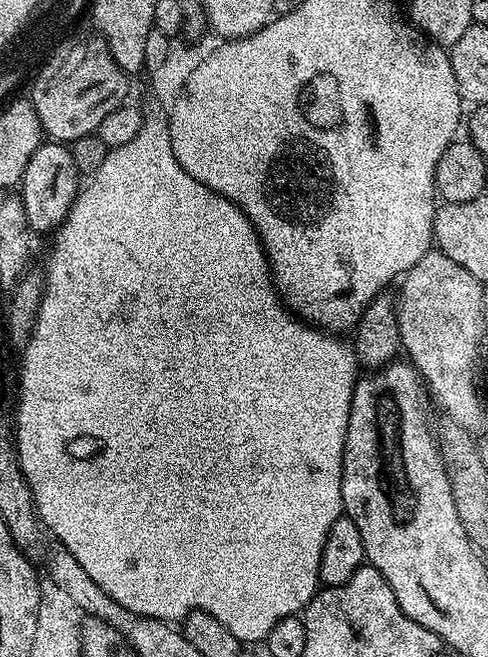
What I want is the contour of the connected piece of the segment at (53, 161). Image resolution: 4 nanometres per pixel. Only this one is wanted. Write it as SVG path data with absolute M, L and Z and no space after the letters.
M45 142L38 150L34 150L34 158L26 162L24 178L18 185L18 195L24 201L26 222L31 231L48 232L57 227L67 216L72 203L82 188L82 176L74 166L71 147L60 142Z

